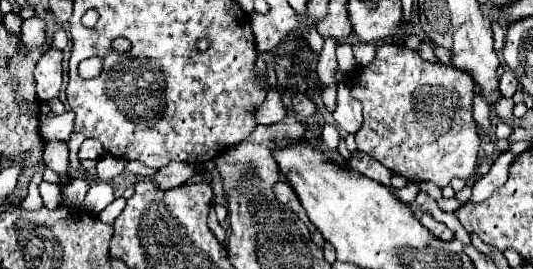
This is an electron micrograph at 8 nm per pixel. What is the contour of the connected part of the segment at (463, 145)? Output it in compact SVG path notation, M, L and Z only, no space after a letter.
M382 44L374 62L354 72L352 94L364 106L364 124L356 134L358 150L410 182L430 180L444 188L452 178L476 176L480 138L472 118L474 82L466 72L422 60L404 44Z

